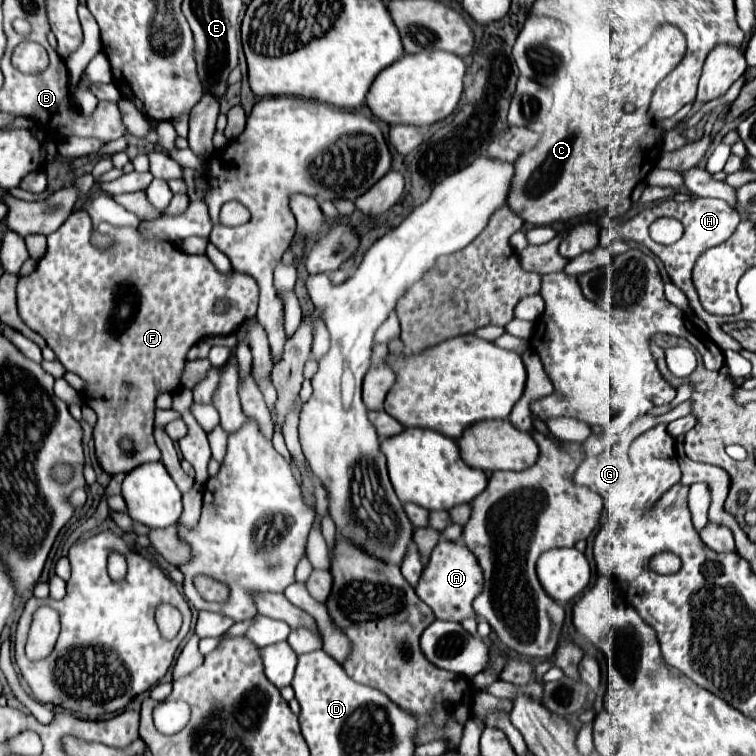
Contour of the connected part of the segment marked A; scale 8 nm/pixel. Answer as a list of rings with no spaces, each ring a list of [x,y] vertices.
[[[441,540],[435,546],[435,550],[431,552],[429,564],[423,570],[415,592],[433,610],[435,618],[461,622],[463,618],[475,616],[471,602],[481,592],[481,588],[483,588],[483,572],[481,572],[481,566],[477,564],[477,558],[473,556],[473,552],[467,546],[463,546],[461,542]]]

